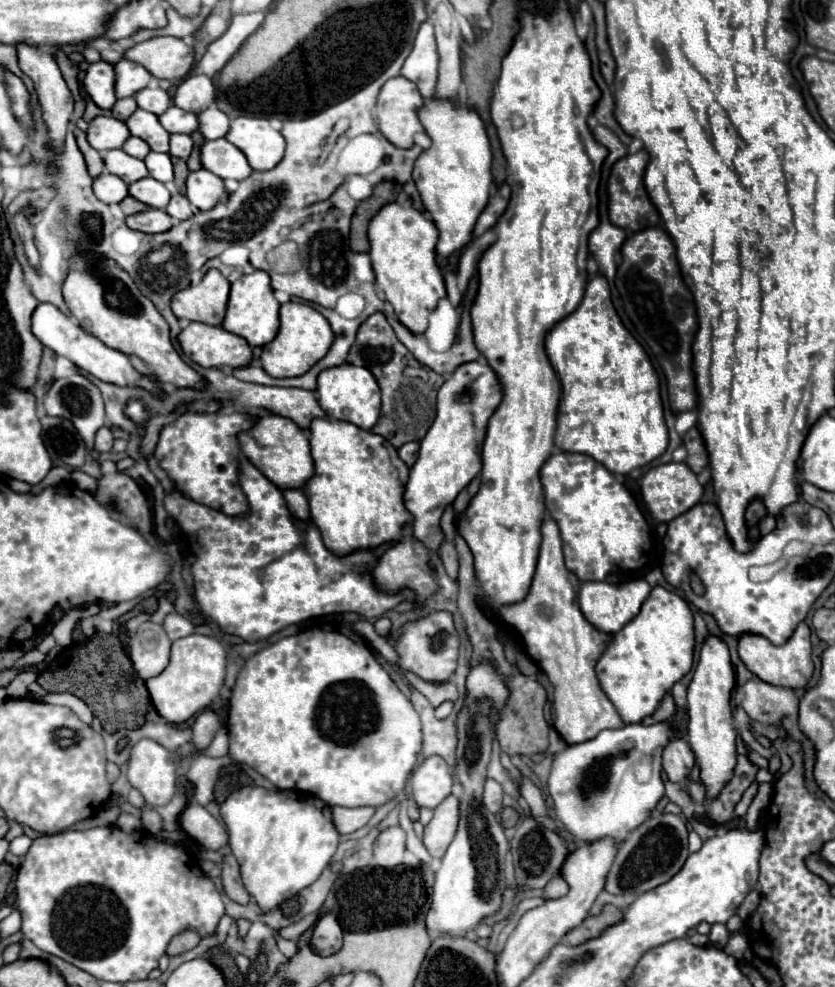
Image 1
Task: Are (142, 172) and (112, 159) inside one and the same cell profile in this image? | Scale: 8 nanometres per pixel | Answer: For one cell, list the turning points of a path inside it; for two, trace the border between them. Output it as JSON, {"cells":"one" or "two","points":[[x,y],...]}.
{"cells":"one","points":[[127,166]]}

